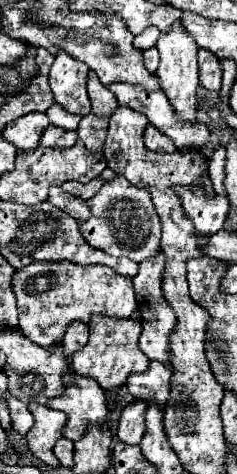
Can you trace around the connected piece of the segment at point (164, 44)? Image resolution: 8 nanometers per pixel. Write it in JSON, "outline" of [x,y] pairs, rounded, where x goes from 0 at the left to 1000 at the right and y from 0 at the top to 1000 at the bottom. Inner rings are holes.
{"outline":[[[734,53],[734,61],[717,61],[717,70],[684,70],[667,82],[667,108],[675,108],[675,141],[658,150],[667,171],[684,192],[700,196],[726,230],[743,234],[743,247],[759,255],[793,255],[819,259],[835,251],[835,99],[819,95],[819,82],[802,78],[802,70],[785,70],[776,61],[751,61],[751,53]]]}

